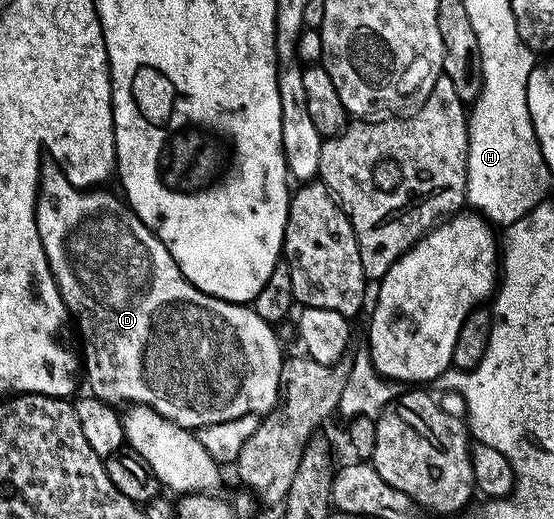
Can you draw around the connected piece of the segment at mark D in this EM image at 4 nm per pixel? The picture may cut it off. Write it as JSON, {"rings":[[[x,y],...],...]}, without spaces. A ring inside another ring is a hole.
{"rings":[[[54,163],[43,164],[42,176],[38,178],[38,206],[36,207],[36,227],[40,231],[40,243],[44,247],[44,255],[48,259],[48,267],[56,279],[56,287],[64,299],[69,316],[78,324],[82,337],[86,340],[86,357],[84,353],[84,381],[90,384],[89,392],[101,401],[119,403],[126,401],[130,405],[147,405],[155,409],[160,416],[174,421],[180,427],[191,431],[202,429],[212,423],[224,423],[228,419],[240,419],[240,415],[256,413],[265,415],[278,404],[278,388],[280,387],[280,371],[284,360],[282,345],[278,342],[275,326],[268,324],[249,305],[233,305],[230,301],[221,301],[196,286],[182,274],[174,263],[168,247],[160,243],[160,239],[142,221],[134,215],[133,209],[125,204],[117,192],[102,193],[98,187],[79,187],[73,185],[62,174],[61,168]]]}

